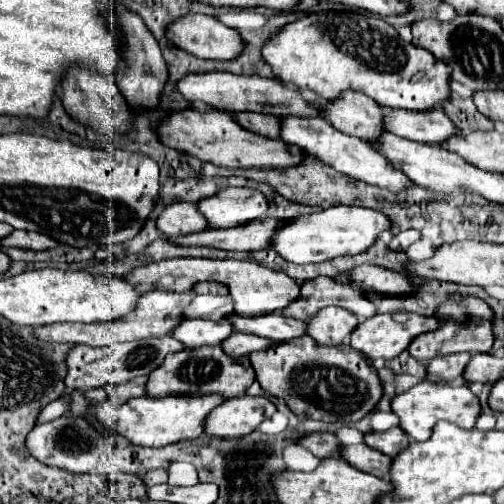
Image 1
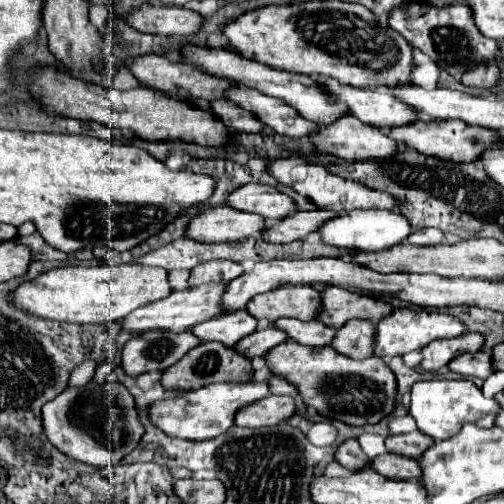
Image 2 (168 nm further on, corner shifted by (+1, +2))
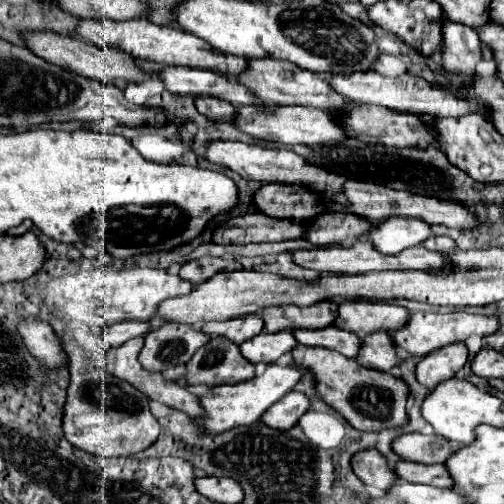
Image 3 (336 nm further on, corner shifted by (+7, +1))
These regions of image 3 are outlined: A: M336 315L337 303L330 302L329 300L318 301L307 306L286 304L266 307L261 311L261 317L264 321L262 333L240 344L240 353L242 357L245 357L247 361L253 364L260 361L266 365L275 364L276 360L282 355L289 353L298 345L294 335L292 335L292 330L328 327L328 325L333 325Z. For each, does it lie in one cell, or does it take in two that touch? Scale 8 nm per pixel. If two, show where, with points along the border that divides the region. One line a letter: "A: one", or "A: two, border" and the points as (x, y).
A: two, border (262, 330), (270, 333), (281, 331), (284, 328), (291, 330)

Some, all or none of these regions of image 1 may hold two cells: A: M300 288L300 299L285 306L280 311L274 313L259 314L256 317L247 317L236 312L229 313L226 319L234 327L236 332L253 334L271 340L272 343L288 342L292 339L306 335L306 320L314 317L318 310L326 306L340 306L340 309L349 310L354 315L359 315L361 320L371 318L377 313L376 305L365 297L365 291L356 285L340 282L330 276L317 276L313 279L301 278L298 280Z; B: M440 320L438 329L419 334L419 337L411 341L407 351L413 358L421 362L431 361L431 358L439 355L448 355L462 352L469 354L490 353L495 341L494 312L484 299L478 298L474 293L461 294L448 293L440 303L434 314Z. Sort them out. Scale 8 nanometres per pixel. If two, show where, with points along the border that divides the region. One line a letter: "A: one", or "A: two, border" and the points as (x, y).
A: two, border (279, 311), (286, 316), (305, 321)
B: one

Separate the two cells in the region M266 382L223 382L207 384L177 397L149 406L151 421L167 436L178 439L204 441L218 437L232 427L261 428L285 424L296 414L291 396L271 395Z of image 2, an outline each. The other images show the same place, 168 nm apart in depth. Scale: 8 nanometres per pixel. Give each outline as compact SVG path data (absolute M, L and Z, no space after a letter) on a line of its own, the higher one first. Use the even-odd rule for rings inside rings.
M223 382L207 384L189 392L177 393L177 397L162 400L149 406L151 421L167 436L178 439L204 441L218 437L235 427L235 416L242 407L258 403L271 395L266 382Z
M269 395L258 403L242 407L235 416L235 427L261 428L285 424L296 414L291 396Z

